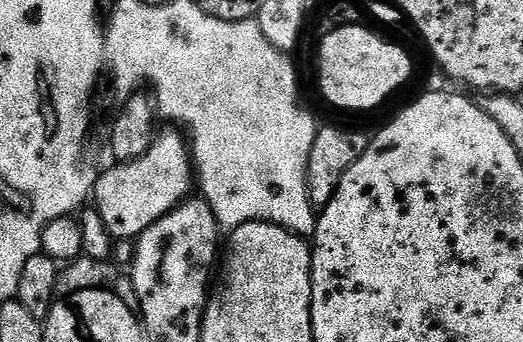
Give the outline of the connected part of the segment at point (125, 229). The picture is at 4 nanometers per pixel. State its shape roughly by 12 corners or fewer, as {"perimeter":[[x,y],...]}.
{"perimeter":[[180,133],[95,182],[114,240],[136,240],[195,186]]}

